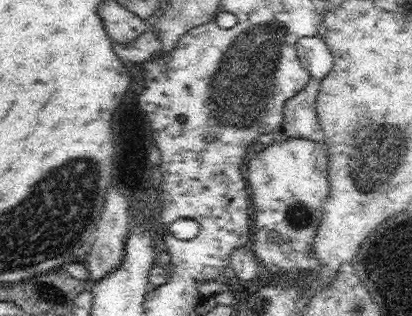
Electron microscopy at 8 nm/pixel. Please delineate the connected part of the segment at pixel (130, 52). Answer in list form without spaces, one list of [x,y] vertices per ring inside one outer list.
[[[145,31],[137,36],[137,39],[131,40],[131,43],[121,44],[113,42],[115,53],[125,62],[139,63],[151,60],[155,53],[161,51],[161,42],[159,36],[154,32]]]

